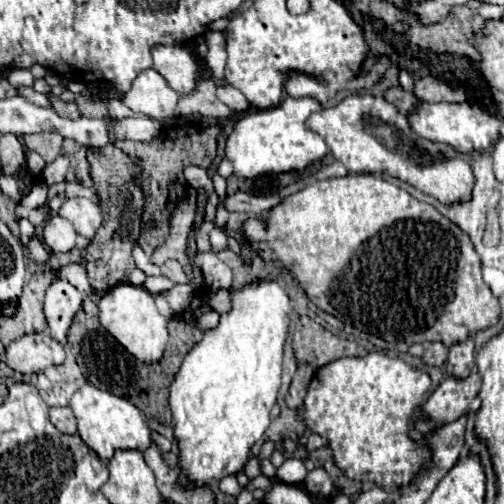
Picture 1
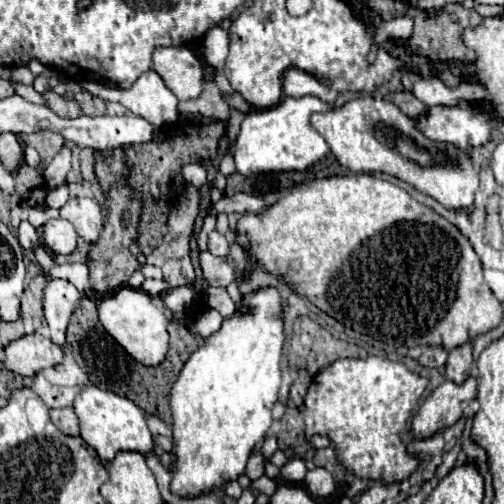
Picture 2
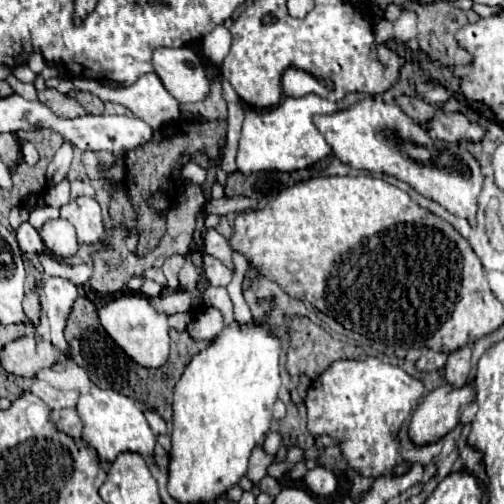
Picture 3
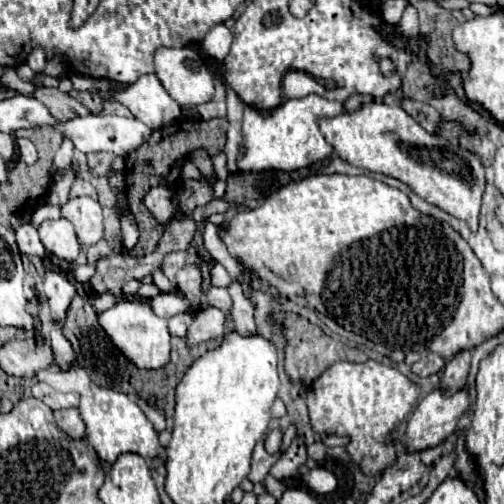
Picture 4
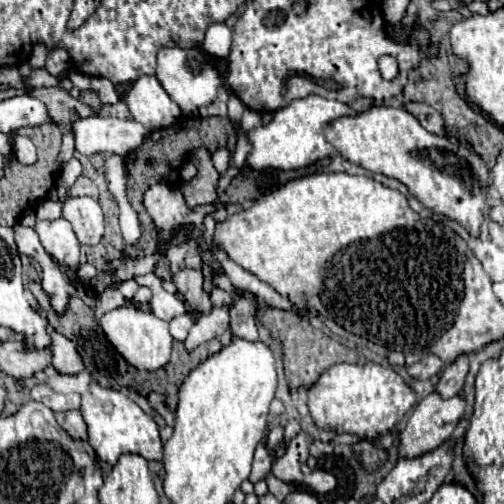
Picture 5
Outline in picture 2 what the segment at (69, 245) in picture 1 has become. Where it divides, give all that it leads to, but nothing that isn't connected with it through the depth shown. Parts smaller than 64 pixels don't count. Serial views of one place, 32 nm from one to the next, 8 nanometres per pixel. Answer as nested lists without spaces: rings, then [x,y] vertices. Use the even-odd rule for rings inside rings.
[[[56,218],[42,226],[44,244],[54,254],[72,254],[76,250],[76,230],[68,220]]]

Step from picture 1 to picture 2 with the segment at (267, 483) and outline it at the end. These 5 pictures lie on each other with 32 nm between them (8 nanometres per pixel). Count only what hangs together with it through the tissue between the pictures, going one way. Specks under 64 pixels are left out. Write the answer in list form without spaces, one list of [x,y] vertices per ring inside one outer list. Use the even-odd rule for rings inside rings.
[[[262,476],[262,478],[258,478],[256,482],[252,482],[250,490],[260,490],[260,492],[272,496],[272,494],[278,490],[278,484],[276,484],[276,480],[272,480],[272,478],[268,478],[268,476]]]

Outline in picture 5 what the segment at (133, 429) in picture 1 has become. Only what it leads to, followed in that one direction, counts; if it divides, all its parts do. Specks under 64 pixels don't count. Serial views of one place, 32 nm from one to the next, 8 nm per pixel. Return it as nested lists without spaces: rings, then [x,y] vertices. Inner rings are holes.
[[[92,382],[88,392],[82,396],[80,412],[88,424],[88,442],[92,444],[100,460],[116,464],[122,454],[130,452],[140,454],[146,460],[162,460],[162,440],[156,420],[146,414],[136,402],[132,402],[124,392],[102,388]]]

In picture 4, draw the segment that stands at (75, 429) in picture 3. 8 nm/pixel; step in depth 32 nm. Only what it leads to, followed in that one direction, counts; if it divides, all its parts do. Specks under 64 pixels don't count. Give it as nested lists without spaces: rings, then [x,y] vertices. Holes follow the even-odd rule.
[[[76,408],[56,410],[54,420],[68,436],[72,436],[72,438],[84,438],[86,436],[86,424],[80,418],[80,412]]]

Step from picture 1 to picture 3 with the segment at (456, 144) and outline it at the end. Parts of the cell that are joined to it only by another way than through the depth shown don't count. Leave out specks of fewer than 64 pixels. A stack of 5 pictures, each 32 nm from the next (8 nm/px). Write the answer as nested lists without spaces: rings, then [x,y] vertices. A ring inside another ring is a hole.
[[[436,112],[436,118],[434,118],[428,134],[432,138],[446,140],[446,142],[462,142],[462,140],[482,140],[484,130],[480,124],[470,122],[462,114]]]

